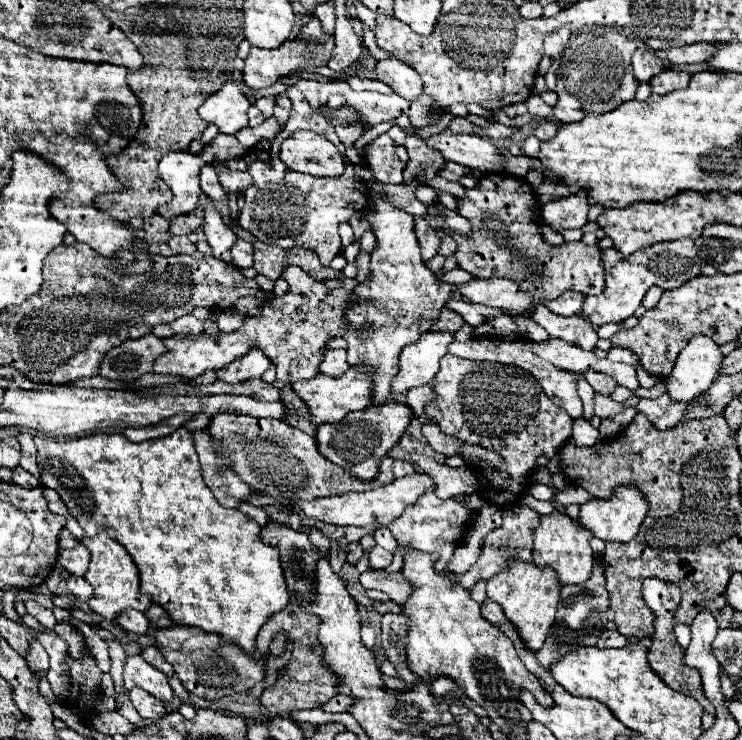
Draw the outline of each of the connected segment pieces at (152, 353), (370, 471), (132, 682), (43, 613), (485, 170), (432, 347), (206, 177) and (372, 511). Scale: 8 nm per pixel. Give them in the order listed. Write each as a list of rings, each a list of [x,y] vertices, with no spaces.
[[[146,334],[138,340],[126,340],[104,356],[100,376],[108,380],[136,380],[142,374],[152,374],[156,358],[166,350],[164,342],[154,334]]]
[[[388,402],[382,406],[368,406],[366,410],[360,412],[350,412],[342,422],[336,424],[320,424],[314,438],[324,458],[348,470],[360,480],[374,480],[378,474],[380,460],[400,440],[410,420],[412,420],[412,410],[406,404]]]
[[[142,654],[126,656],[124,684],[126,688],[136,688],[136,686],[144,688],[146,692],[154,694],[160,700],[172,700],[172,688],[168,684],[168,678],[160,670],[144,662]]]
[[[28,600],[28,602],[26,602],[26,610],[28,610],[28,614],[32,614],[40,624],[44,624],[44,626],[48,626],[48,628],[52,628],[52,626],[56,624],[56,618],[54,618],[52,610],[40,606],[40,604],[34,602],[34,600]]]
[[[442,130],[434,136],[420,136],[428,146],[440,150],[446,160],[468,166],[472,170],[480,170],[482,174],[498,174],[502,172],[502,156],[492,140],[474,136],[474,134],[456,134],[450,130]]]
[[[424,332],[416,344],[406,346],[400,354],[400,372],[392,380],[392,392],[400,394],[430,384],[452,340],[454,336],[450,332]]]
[[[209,164],[200,172],[200,188],[204,194],[208,194],[214,202],[228,202],[226,192],[218,186],[218,175],[213,165]]]
[[[416,472],[412,476],[396,478],[392,484],[380,486],[374,490],[348,492],[348,494],[340,494],[340,496],[316,498],[312,502],[294,502],[294,504],[300,506],[300,510],[308,518],[314,518],[314,520],[320,520],[326,524],[334,524],[334,526],[366,526],[372,522],[378,522],[380,526],[388,526],[404,512],[406,506],[416,502],[428,488],[434,488],[434,480],[424,472]]]

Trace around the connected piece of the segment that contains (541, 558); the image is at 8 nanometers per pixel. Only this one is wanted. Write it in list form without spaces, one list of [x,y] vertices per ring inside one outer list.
[[[560,512],[542,516],[540,526],[534,532],[534,552],[532,552],[534,562],[538,562],[540,568],[550,566],[552,570],[556,570],[558,582],[562,586],[586,582],[592,576],[592,564],[594,564],[590,538],[592,538],[592,534],[588,534],[588,530],[584,526],[580,526],[578,522],[574,522],[572,518],[568,518]]]

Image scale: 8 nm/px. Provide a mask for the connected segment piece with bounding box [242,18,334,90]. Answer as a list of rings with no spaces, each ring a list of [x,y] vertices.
[[[312,18],[298,34],[296,40],[282,44],[280,48],[274,50],[262,50],[262,48],[250,48],[250,54],[246,58],[246,66],[244,66],[244,84],[252,90],[260,90],[260,88],[268,88],[272,84],[276,84],[280,78],[288,76],[288,72],[292,70],[308,70],[314,72],[320,64],[328,64],[328,60],[332,58],[332,50],[334,50],[334,38],[330,34],[324,34],[318,18]]]

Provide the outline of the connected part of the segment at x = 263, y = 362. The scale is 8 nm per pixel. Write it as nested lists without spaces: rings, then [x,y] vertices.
[[[250,350],[244,358],[236,358],[226,368],[220,368],[216,372],[216,376],[224,382],[236,384],[236,382],[244,382],[246,378],[262,376],[270,366],[272,366],[272,362],[266,358],[266,354],[262,350]]]

